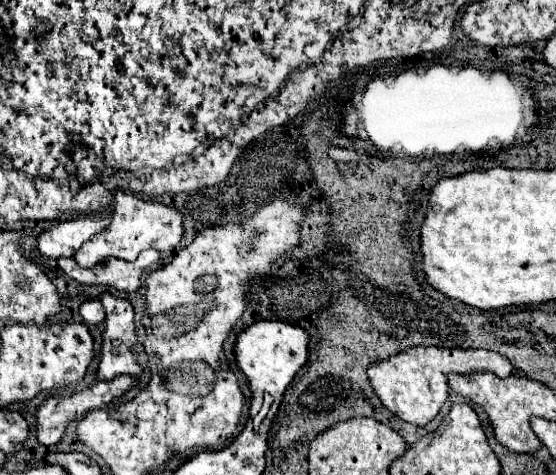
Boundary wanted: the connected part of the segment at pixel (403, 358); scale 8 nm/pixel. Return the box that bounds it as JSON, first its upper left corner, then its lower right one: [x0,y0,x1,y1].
[368,347,516,425]

